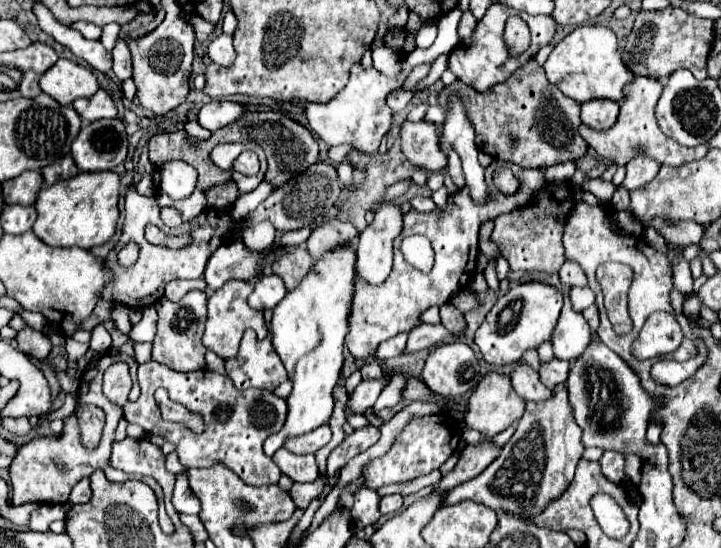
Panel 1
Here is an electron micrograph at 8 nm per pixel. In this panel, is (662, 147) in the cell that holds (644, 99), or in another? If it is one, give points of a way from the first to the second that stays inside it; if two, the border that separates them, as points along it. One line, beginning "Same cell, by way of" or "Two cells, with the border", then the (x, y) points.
Same cell, by way of (651, 129)

